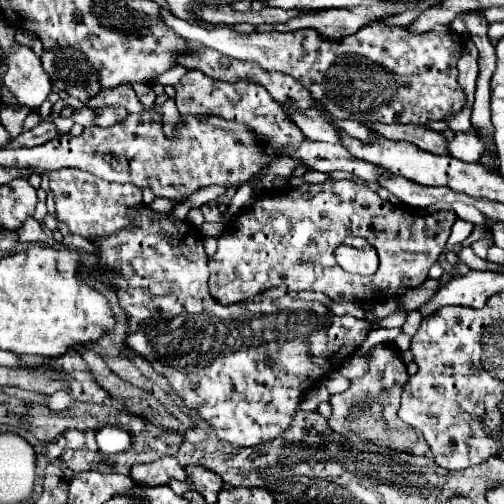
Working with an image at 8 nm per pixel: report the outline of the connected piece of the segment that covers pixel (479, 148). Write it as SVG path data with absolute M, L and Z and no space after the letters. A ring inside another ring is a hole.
M471 127L467 133L457 131L455 137L447 141L447 153L465 163L479 163L483 155L497 157L493 137L481 137L475 127Z

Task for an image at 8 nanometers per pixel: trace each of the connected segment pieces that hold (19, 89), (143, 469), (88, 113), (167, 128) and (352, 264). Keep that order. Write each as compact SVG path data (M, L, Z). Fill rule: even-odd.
M13 45L7 61L3 83L21 105L39 108L51 93L49 75L43 71L39 57L25 45Z
M163 457L155 463L135 465L131 469L131 477L143 485L167 485L169 479L183 481L187 473L185 473L185 467L181 467L175 457Z
M81 107L81 109L71 109L71 119L83 127L93 127L95 125L95 113L89 107Z
M167 99L163 105L161 105L161 115L163 115L163 131L167 135L173 135L175 131L175 121L179 121L179 111L175 107L175 101L173 99Z
M347 237L335 249L335 261L343 271L355 275L373 275L379 267L379 257L375 247L371 247L367 239L359 237Z

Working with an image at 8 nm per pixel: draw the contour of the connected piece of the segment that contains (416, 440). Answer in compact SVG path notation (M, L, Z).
M375 345L369 351L367 359L369 359L369 371L361 379L353 379L351 387L345 393L339 393L329 399L329 405L333 409L329 417L329 427L337 431L343 439L353 441L353 443L371 441L375 445L407 451L413 455L429 455L431 449L427 441L419 437L419 431L415 431L409 425L403 425L397 415L403 385L409 379L399 349L391 345Z

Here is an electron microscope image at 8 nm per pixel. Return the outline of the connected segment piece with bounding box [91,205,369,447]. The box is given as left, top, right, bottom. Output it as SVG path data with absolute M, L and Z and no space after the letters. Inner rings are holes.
M139 207L139 211L131 211L131 219L135 219L135 231L117 231L115 235L107 235L107 239L91 239L97 245L97 253L99 253L99 261L97 265L103 271L113 271L115 279L109 281L119 295L119 305L121 309L127 313L129 317L129 335L125 339L127 347L133 349L137 355L141 355L143 359L147 359L153 369L163 375L171 387L175 389L175 393L185 401L187 409L195 409L217 433L219 439L237 445L237 447L255 447L259 443L271 441L275 437L279 437L291 423L295 411L297 411L297 403L301 401L301 395L311 387L311 383L317 383L323 375L327 375L329 371L337 369L343 361L347 359L357 347L361 347L361 343L365 341L369 329L367 329L367 321L363 319L355 319L351 315L333 315L325 305L321 303L313 303L313 301L301 301L301 299L291 299L291 297L281 297L281 299L269 299L263 295L255 295L255 299L247 299L243 303L235 303L235 305L221 305L217 303L211 295L209 295L208 279L208 259L209 256L203 249L203 237L201 233L187 221L179 221L175 219L171 213L157 213L151 211L149 207Z

